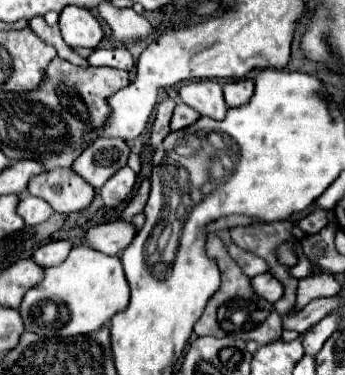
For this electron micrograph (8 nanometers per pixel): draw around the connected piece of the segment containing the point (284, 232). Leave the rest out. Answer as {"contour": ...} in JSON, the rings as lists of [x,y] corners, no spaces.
{"contour":[[[283,220],[273,224],[253,224],[245,228],[231,228],[231,238],[241,250],[249,250],[255,256],[263,258],[269,264],[269,274],[273,274],[283,286],[285,294],[281,300],[275,302],[275,310],[281,312],[281,316],[289,314],[297,304],[297,278],[289,274],[289,268],[279,262],[277,248],[285,242],[289,242],[293,236],[293,228],[297,222]]]}

